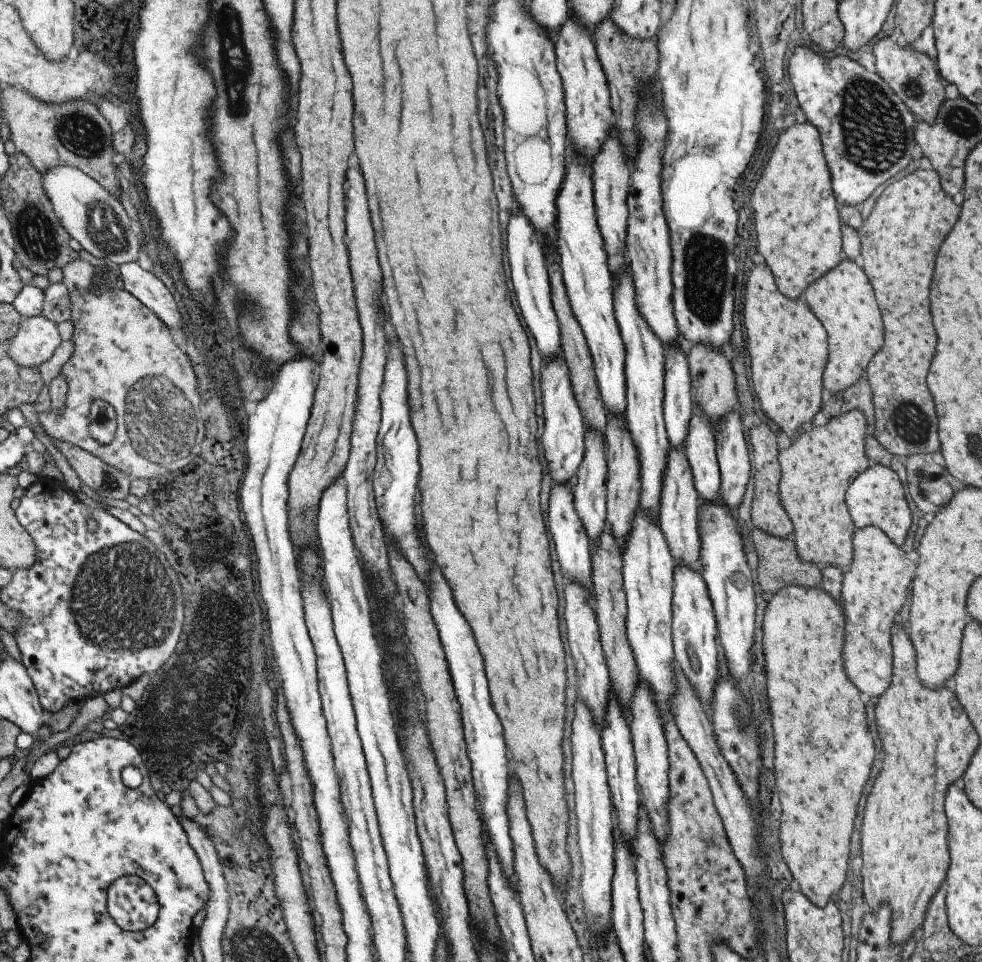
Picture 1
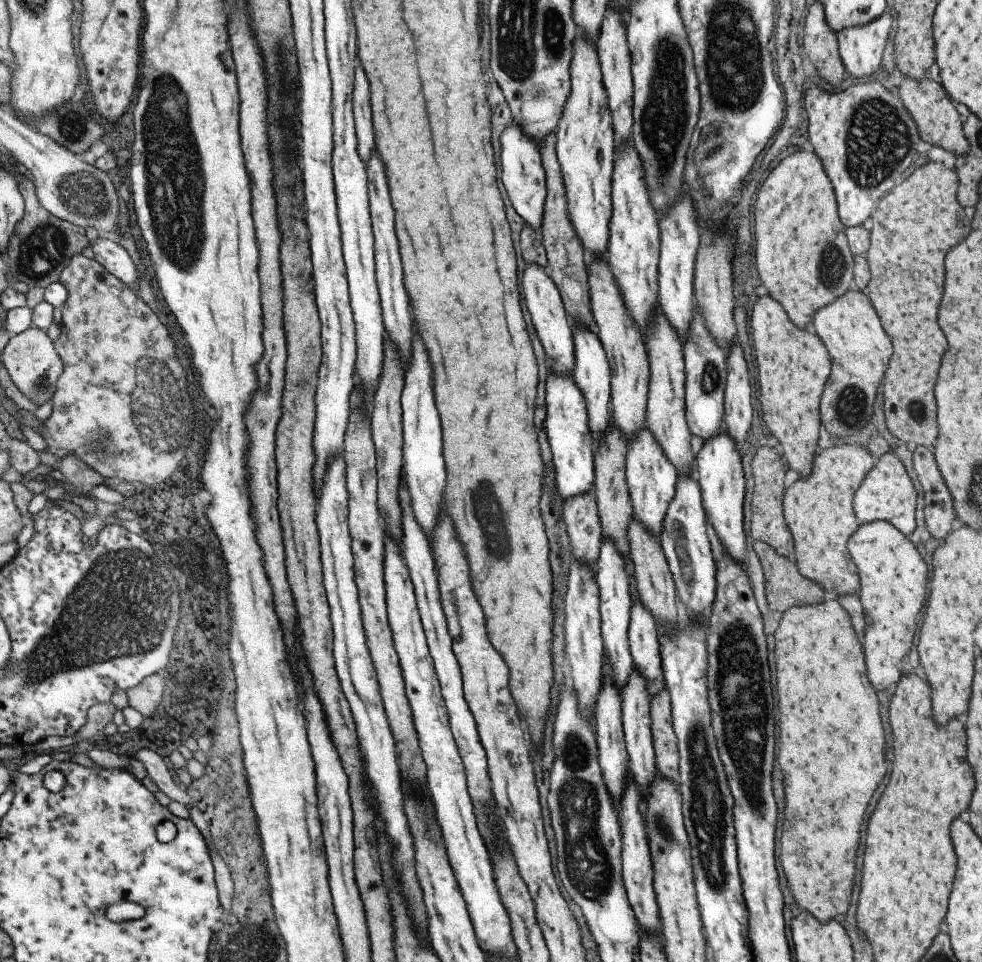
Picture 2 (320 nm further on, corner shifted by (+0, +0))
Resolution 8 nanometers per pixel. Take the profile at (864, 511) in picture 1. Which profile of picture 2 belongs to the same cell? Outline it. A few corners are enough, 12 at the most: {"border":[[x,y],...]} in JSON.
{"border":[[895,453],[874,458],[852,507],[860,523],[915,530],[915,490]]}

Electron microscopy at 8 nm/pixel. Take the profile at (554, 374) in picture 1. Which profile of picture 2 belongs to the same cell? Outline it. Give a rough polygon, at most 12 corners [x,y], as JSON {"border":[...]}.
{"border":[[535,263],[523,300],[547,370],[571,373],[573,328],[560,292]]}

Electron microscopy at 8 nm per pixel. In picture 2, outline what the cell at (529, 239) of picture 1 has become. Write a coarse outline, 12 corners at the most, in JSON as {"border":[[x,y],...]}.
{"border":[[518,123],[501,132],[499,178],[534,231],[546,182],[538,143]]}

